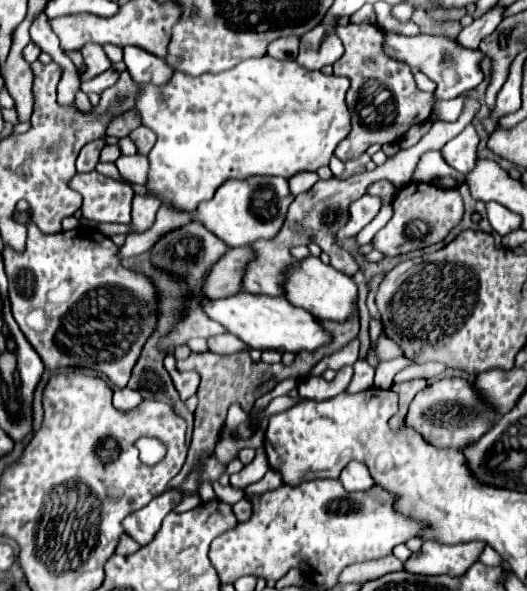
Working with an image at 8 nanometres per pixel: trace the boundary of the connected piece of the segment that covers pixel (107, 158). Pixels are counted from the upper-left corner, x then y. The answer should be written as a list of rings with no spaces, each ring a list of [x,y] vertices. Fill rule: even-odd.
[[[108,144],[102,148],[102,154],[100,154],[100,162],[116,162],[120,158],[120,146],[118,144]]]

